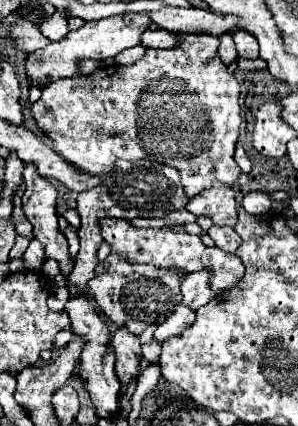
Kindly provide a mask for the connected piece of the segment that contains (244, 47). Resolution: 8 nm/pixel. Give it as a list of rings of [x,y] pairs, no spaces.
[[[237,31],[237,33],[233,33],[233,41],[235,41],[239,57],[245,57],[245,59],[257,59],[259,57],[259,43],[251,33]]]

